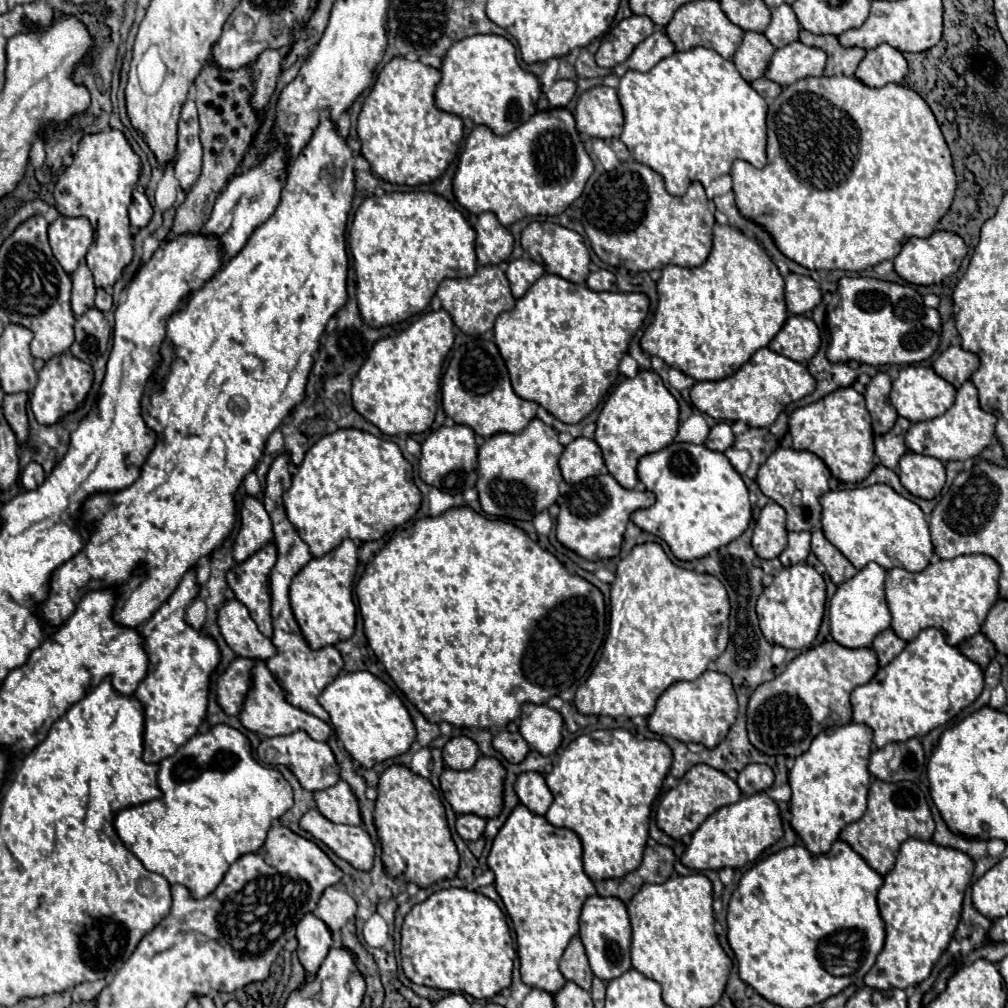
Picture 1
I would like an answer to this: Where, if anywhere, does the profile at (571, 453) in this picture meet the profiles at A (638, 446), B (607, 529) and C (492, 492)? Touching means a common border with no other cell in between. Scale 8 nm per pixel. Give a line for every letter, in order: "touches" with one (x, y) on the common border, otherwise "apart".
A: touches (600, 451)
B: touches (585, 479)
C: touches (559, 467)

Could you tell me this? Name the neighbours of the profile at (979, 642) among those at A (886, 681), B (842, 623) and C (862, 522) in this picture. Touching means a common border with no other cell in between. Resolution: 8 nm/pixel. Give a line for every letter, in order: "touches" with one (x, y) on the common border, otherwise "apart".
A: touches (969, 658)
B: apart
C: apart

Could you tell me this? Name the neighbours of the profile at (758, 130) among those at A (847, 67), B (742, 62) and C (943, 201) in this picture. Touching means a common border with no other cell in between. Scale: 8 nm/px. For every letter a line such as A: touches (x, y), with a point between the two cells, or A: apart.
A: apart
B: touches (739, 73)
C: touches (766, 148)

